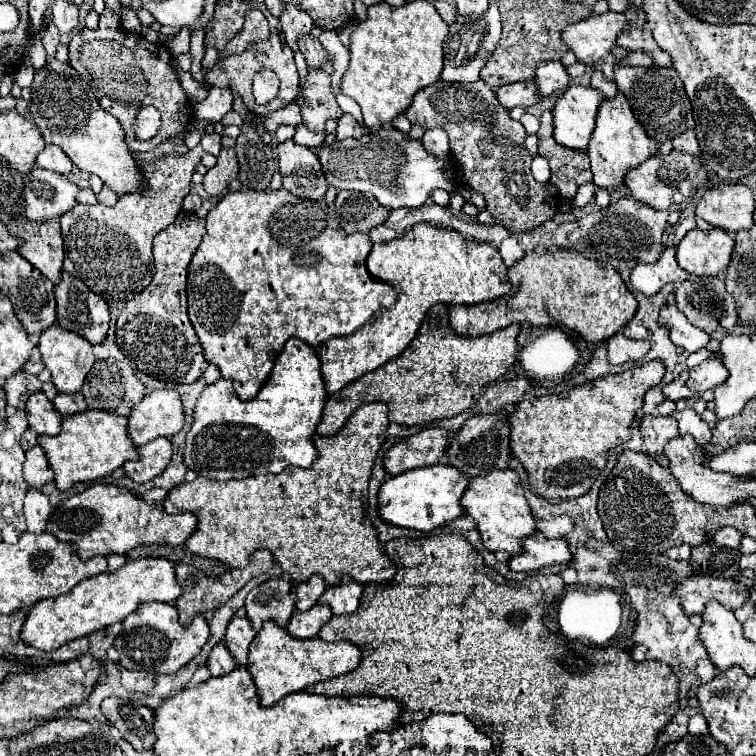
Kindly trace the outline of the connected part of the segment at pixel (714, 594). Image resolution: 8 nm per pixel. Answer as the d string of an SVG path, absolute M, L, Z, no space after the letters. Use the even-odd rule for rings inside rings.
M697 574L687 578L677 594L683 598L681 606L685 614L703 614L703 606L709 600L717 600L727 610L737 610L749 600L749 588L735 580L723 580L709 574Z

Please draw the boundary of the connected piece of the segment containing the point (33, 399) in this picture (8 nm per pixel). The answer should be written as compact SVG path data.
M33 392L27 400L29 428L41 436L57 436L61 432L63 416L57 414L53 402L47 400L43 392Z

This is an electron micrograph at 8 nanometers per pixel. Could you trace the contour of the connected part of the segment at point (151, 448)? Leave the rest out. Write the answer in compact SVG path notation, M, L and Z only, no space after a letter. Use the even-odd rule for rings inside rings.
M155 438L147 442L145 446L139 446L137 462L125 462L123 468L131 480L143 484L159 476L167 468L169 462L171 462L171 440Z

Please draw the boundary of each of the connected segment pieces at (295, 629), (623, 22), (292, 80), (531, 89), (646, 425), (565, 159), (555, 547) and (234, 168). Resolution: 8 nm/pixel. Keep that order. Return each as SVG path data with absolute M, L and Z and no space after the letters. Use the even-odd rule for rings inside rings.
M315 604L307 612L293 612L291 622L287 626L287 632L295 638L315 638L321 630L321 626L331 618L331 608L323 604Z
M629 6L625 12L605 12L605 14L599 14L599 16L591 16L587 20L581 20L573 26L567 26L563 30L563 40L565 44L569 46L569 50L575 52L577 60L585 62L585 64L593 64L593 62L599 62L603 60L615 46L617 46L617 38L619 34L627 28L627 26L645 26L645 12L639 8L639 6Z
M265 14L265 18L269 20L269 28L271 28L271 36L269 40L265 42L257 42L249 52L243 52L239 56L227 56L225 60L221 60L219 64L215 64L215 68L205 76L205 80L211 84L211 86L217 86L217 88L231 88L233 92L237 92L245 106L249 108L251 114L255 116L267 116L279 108L285 108L287 104L295 102L297 94L301 92L301 84L299 84L299 74L295 70L295 62L293 62L293 50L287 46L285 38L283 38L283 30L281 30L281 24L279 24L279 18L275 18L273 14ZM259 70L273 70L279 80L281 80L281 88L279 88L279 96L269 102L267 106L259 106L253 98L252 86L253 86L253 76L259 72Z
M523 80L523 82L507 84L507 86L501 86L495 92L497 92L499 102L509 110L515 108L515 106L529 108L533 104L543 102L543 96L539 94L539 86L535 86L535 80Z
M643 416L641 434L649 454L663 454L663 446L667 446L671 438L679 436L679 430L673 416Z
M551 110L543 112L539 128L539 154L545 156L551 164L551 184L559 190L559 196L567 202L575 198L575 190L581 184L593 182L589 170L589 158L585 150L571 150L559 146L553 138L553 114Z
M535 532L523 540L523 552L509 560L509 568L515 572L541 570L551 564L569 564L571 550L565 538L545 538L545 534Z
M223 148L221 154L217 156L217 164L207 170L207 174L203 178L203 186L205 186L207 194L221 196L227 192L227 186L233 180L237 180L237 174L239 174L239 166L237 166L235 152Z

